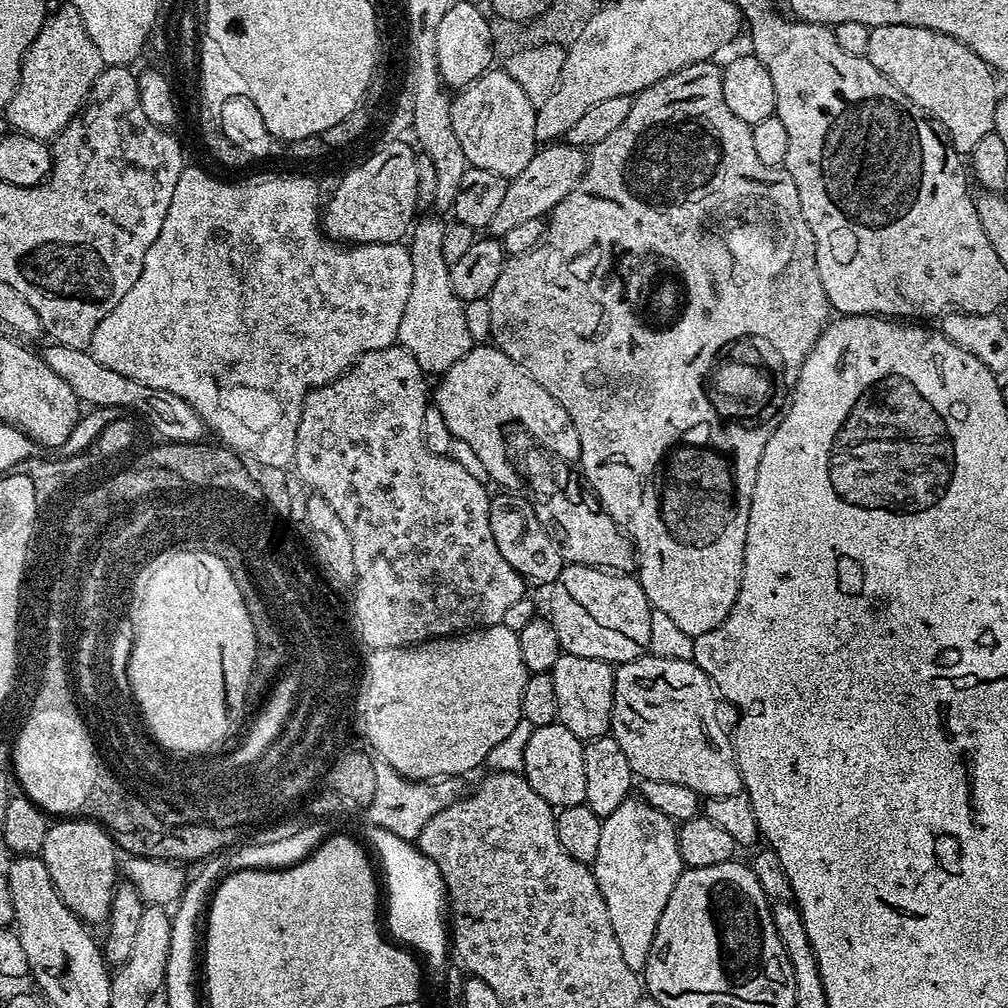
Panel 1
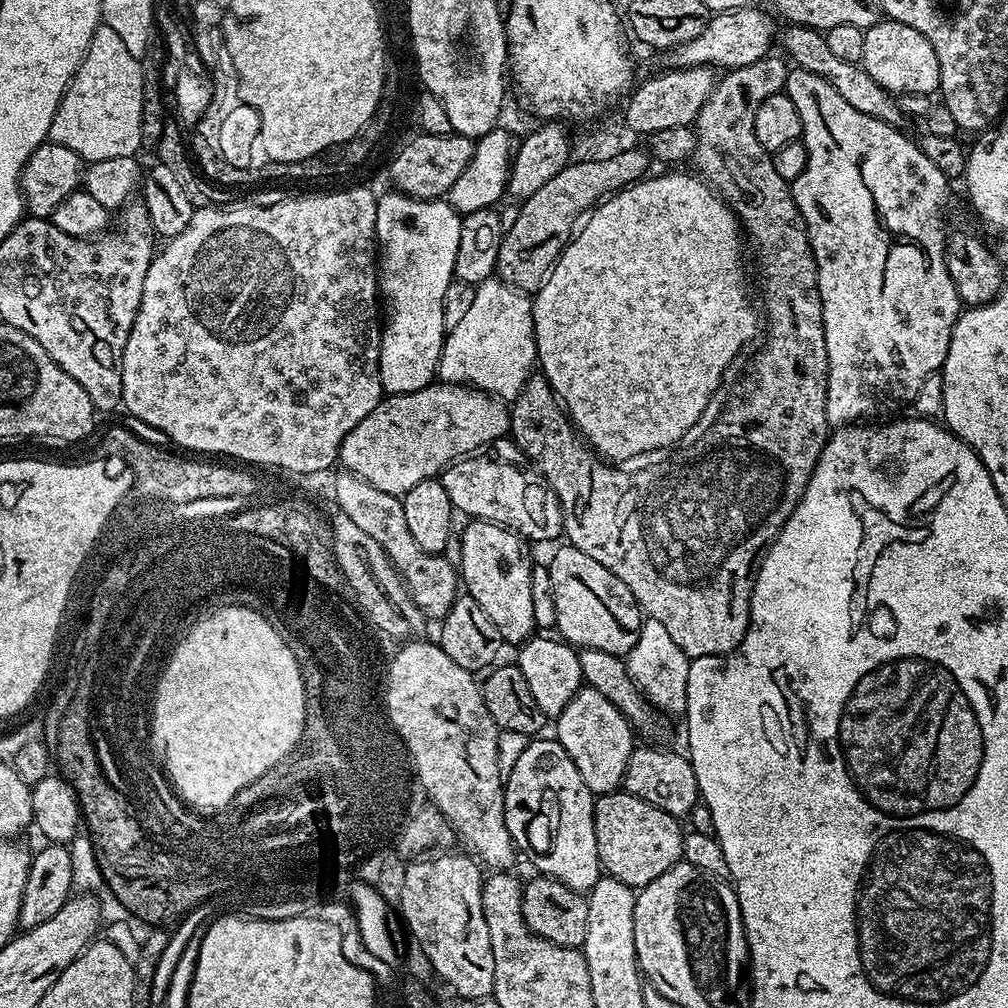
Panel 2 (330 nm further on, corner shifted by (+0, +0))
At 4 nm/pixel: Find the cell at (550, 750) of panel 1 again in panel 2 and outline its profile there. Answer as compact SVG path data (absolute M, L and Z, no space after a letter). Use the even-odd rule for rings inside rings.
M555 738L529 739L526 750L522 750L518 762L514 762L514 770L503 781L504 817L513 841L517 845L528 847L532 855L532 864L537 873L553 876L558 882L570 886L576 892L589 893L600 881L602 869L598 858L598 842L594 834L594 814L596 806L591 790L582 782L582 774L578 774L578 766L566 754L566 750Z

